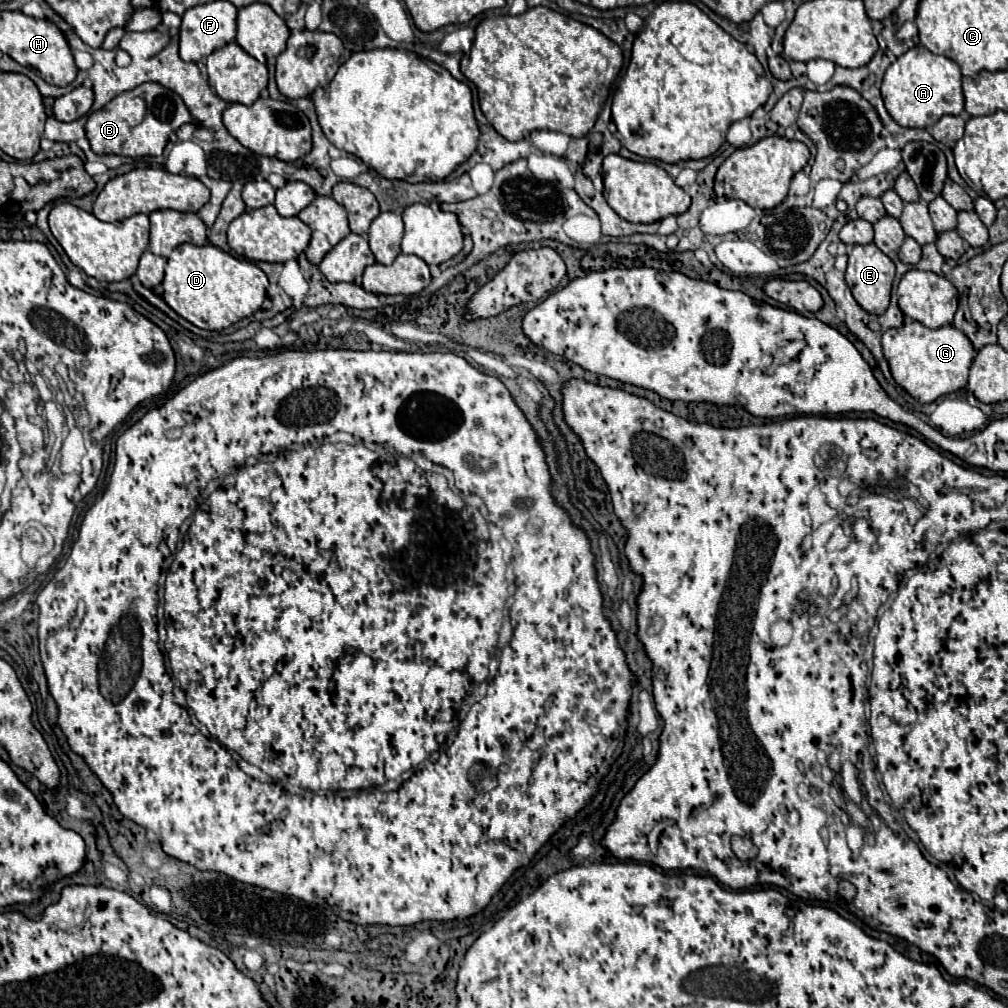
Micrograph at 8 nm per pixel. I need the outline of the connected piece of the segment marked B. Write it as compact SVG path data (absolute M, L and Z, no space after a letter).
M143 83L131 91L117 95L117 99L109 101L103 109L91 113L85 125L85 133L91 149L97 155L115 153L127 157L147 157L161 155L169 141L169 135L191 121L193 117L189 109L175 91L169 91L159 83Z

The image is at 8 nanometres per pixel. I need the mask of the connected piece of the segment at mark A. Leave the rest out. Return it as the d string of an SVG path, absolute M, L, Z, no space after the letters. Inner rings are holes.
M915 45L887 69L881 85L885 109L901 127L931 127L943 115L959 115L965 107L959 65L943 55L935 55L923 45Z

